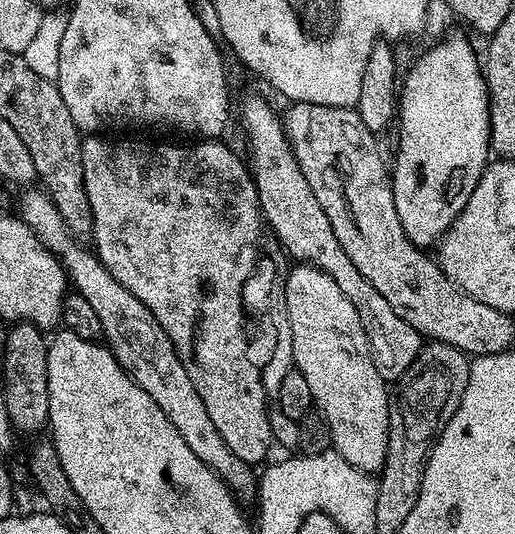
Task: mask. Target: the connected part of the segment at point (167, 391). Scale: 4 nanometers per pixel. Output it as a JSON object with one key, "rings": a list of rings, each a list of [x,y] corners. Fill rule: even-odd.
{"rings":[[[35,189],[24,190],[27,192],[19,199],[18,218],[25,220],[35,230],[40,241],[63,264],[70,286],[81,297],[85,297],[89,305],[93,305],[93,313],[97,313],[97,321],[101,321],[102,342],[113,353],[121,369],[125,369],[132,381],[141,385],[141,389],[145,389],[145,393],[149,393],[149,397],[157,401],[157,409],[161,409],[161,413],[165,413],[165,417],[173,421],[185,445],[189,445],[189,449],[197,453],[199,460],[209,465],[209,469],[213,469],[213,473],[217,473],[220,479],[224,479],[240,500],[254,500],[257,475],[252,464],[241,461],[241,457],[237,457],[237,453],[233,453],[233,449],[225,445],[221,433],[217,433],[217,425],[213,425],[201,396],[197,394],[197,389],[193,389],[193,381],[189,381],[189,373],[185,373],[185,365],[181,365],[181,357],[177,357],[177,349],[173,349],[169,333],[161,329],[157,317],[153,317],[153,313],[149,313],[149,309],[145,309],[145,305],[141,305],[141,301],[137,301],[137,297],[133,297],[133,293],[125,289],[125,285],[111,276],[94,250],[78,242],[67,231],[61,213],[57,211],[47,192],[43,189],[31,190]]]}

